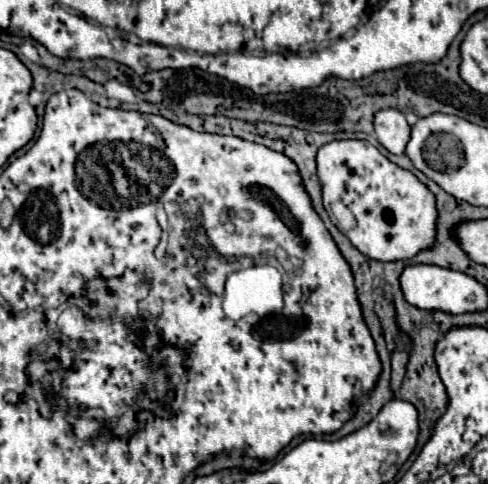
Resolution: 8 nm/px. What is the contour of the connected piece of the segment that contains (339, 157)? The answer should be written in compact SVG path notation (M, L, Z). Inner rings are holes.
M333 140L333 142L329 142L329 144L325 144L325 146L321 146L319 148L319 152L317 152L317 174L319 174L319 180L321 180L321 190L323 190L323 204L325 204L325 208L327 208L327 212L329 212L329 216L331 216L331 220L335 218L333 216L333 210L331 210L331 206L335 204L335 202L343 202L345 206L349 206L349 210L353 212L353 216L355 216L355 228L351 228L345 236L351 240L351 244L361 252L361 254L365 254L367 258L371 258L371 260L379 260L379 262L397 262L397 260L409 260L409 258L413 258L413 256L417 256L417 252L421 252L421 250L427 250L427 248L431 248L433 244L435 244L435 238L437 238L437 204L435 204L435 196L433 196L433 192L413 174L413 172L409 172L409 170L405 170L405 168L399 168L397 164L393 164L387 156L383 156L373 144L369 144L367 140Z

